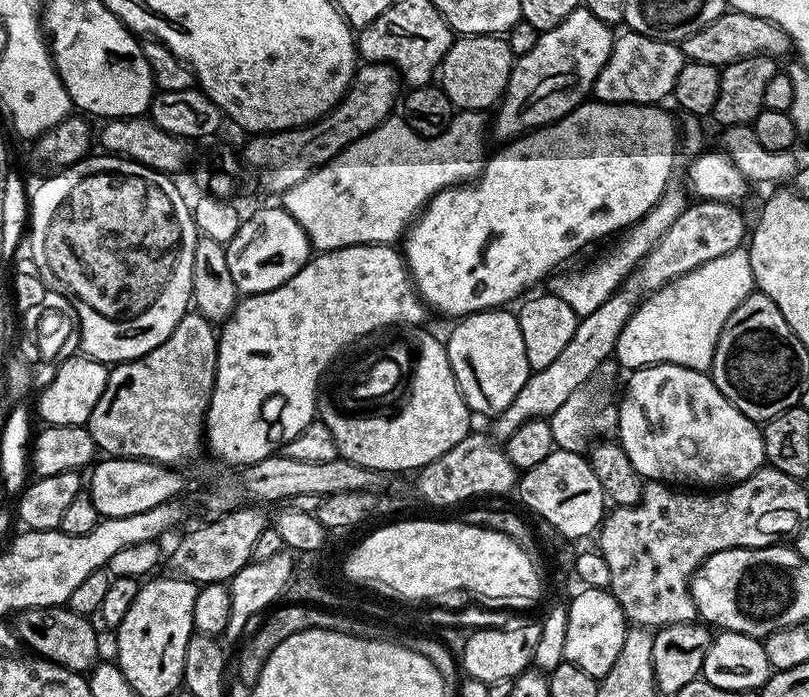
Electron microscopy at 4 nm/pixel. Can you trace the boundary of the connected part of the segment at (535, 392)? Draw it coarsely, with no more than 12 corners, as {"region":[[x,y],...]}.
{"region":[[701,199],[550,366],[529,375],[490,432],[551,418],[615,353],[643,300],[745,243],[735,203]]}

